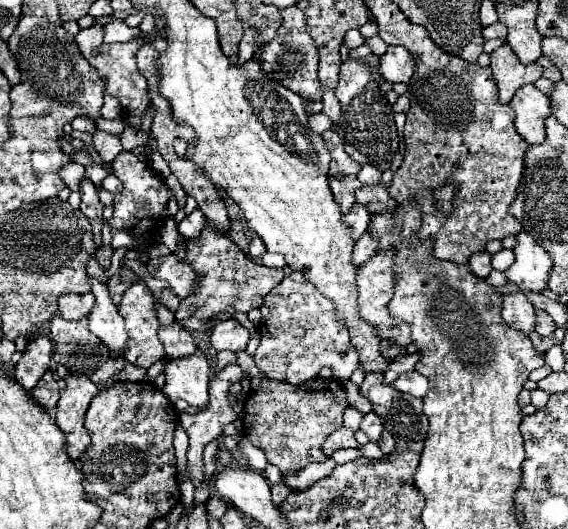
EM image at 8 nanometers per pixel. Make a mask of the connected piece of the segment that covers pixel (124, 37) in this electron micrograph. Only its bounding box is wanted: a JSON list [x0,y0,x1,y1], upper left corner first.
[103,19,141,41]

